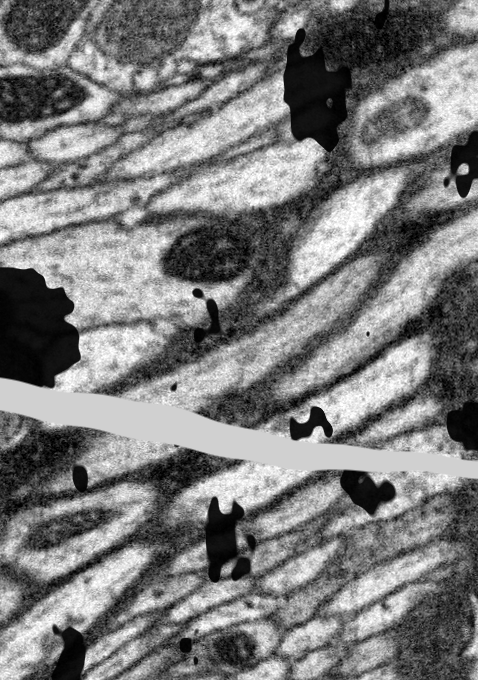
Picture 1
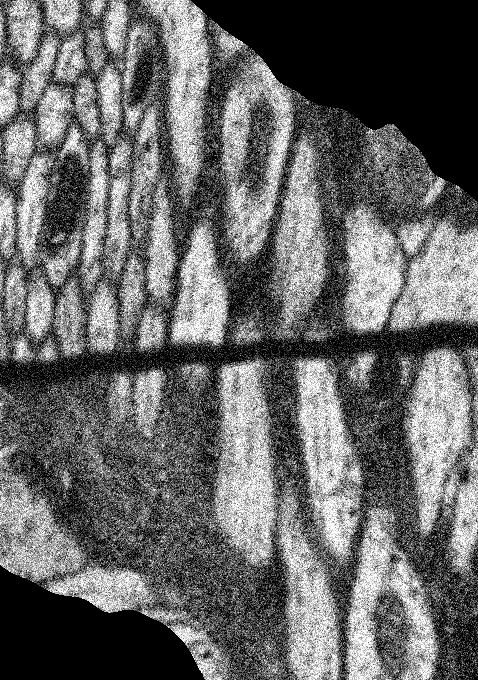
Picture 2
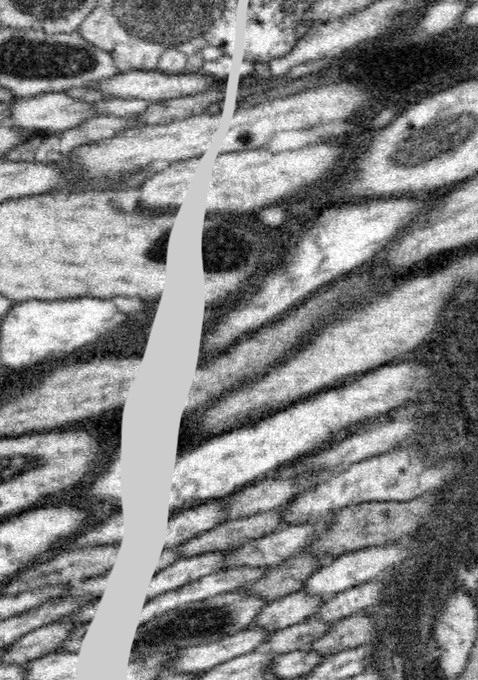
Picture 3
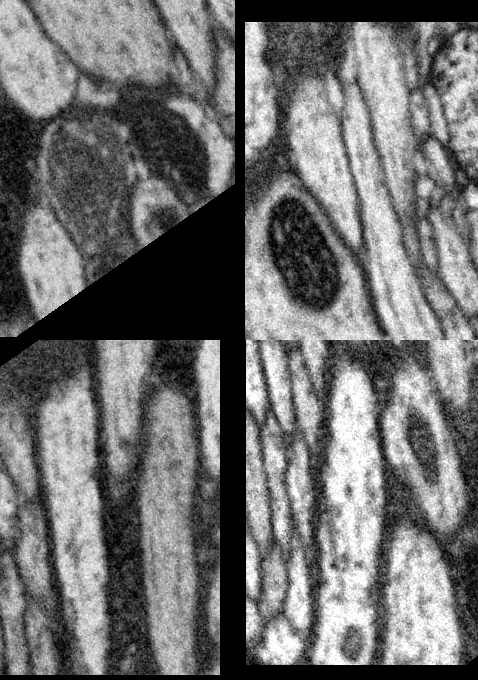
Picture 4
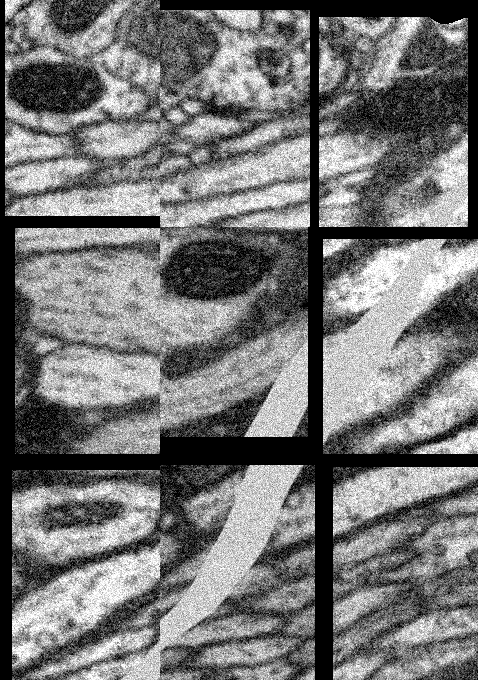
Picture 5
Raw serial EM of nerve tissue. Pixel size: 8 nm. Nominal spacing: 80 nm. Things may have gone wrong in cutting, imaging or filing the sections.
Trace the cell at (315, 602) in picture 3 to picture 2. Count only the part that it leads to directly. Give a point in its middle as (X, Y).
(38, 317)

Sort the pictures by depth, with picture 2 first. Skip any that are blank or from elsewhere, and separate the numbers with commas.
2, 3, 1, 5, 4

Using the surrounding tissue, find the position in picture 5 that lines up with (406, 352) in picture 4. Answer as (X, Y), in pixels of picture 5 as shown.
(185, 477)

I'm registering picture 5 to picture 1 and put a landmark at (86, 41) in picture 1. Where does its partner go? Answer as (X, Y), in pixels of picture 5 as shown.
(111, 36)

